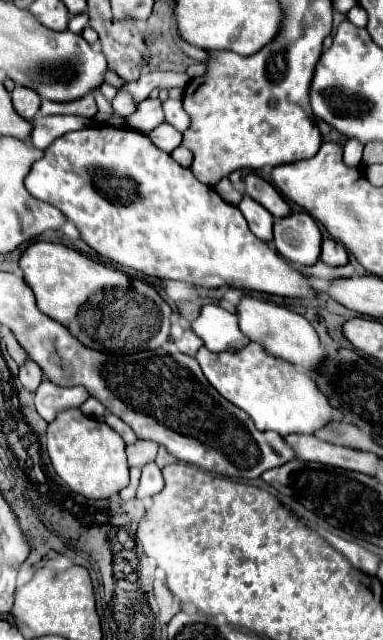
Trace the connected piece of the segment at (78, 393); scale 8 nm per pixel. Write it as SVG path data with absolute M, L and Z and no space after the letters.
M44 378L34 394L34 404L36 404L36 412L46 420L52 422L56 412L64 410L64 408L80 408L86 400L88 400L88 392L82 386L58 386L54 382L50 382L48 378Z

